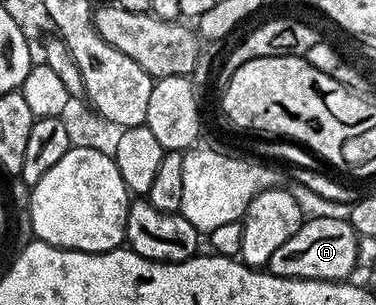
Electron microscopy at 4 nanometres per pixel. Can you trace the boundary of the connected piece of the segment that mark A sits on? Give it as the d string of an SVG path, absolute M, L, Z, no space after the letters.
M309 217L281 244L274 256L270 256L266 267L268 273L283 278L301 278L302 280L330 280L343 282L353 277L358 260L358 235L351 221L344 218Z

